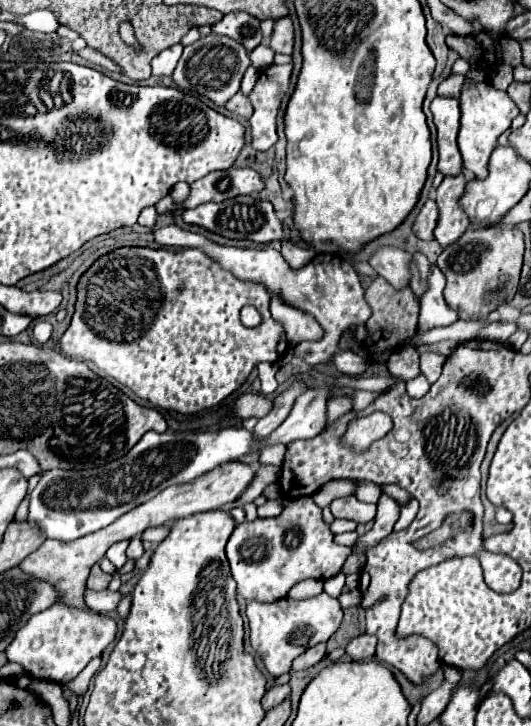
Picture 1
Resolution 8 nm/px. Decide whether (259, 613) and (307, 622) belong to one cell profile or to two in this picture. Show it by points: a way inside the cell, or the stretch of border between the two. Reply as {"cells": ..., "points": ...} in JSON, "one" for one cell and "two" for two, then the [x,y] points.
{"cells":"one","points":[[286,623]]}

